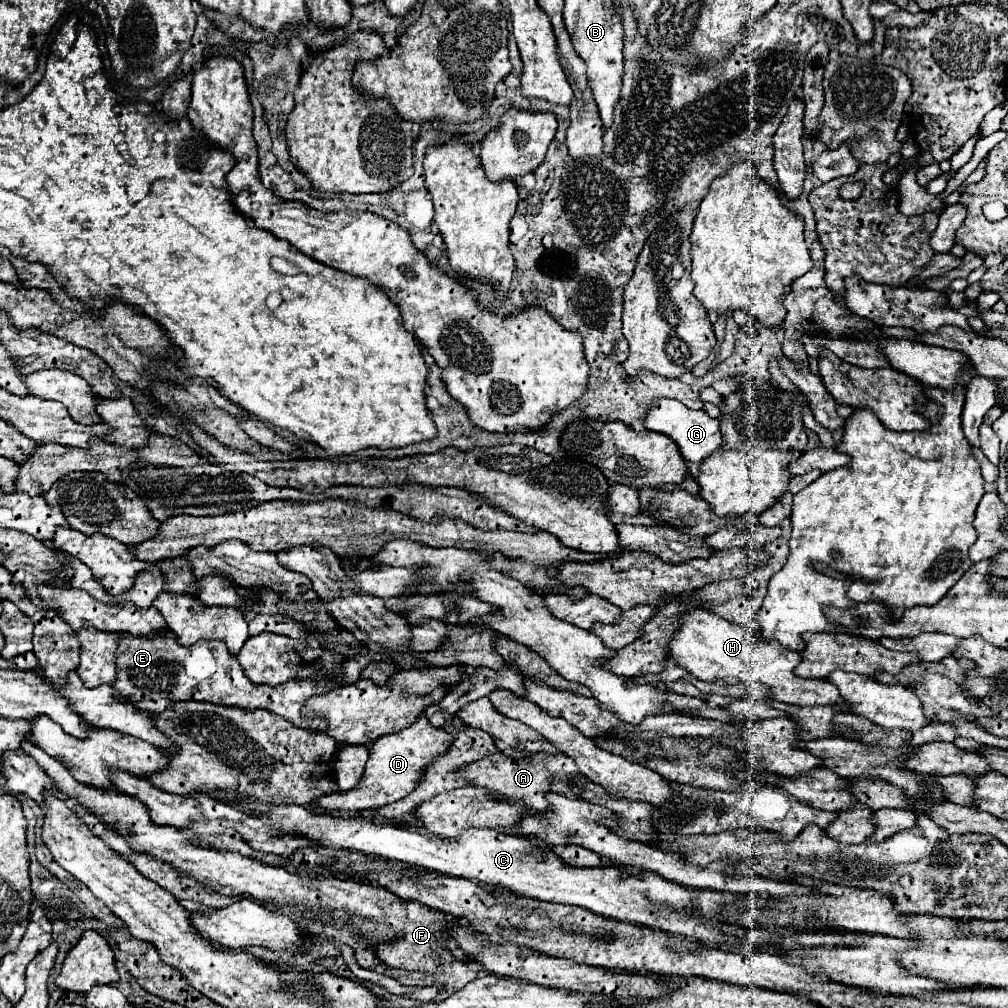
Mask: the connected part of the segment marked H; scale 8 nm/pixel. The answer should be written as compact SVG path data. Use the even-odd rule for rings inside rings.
M690 610L682 616L680 630L674 634L670 646L670 656L682 668L686 668L694 678L702 682L722 680L732 686L738 682L760 682L770 688L770 698L796 704L796 706L818 706L818 704L842 704L836 686L826 680L798 678L792 670L800 664L800 654L780 646L778 642L754 636L748 626L732 624L718 614L708 610Z

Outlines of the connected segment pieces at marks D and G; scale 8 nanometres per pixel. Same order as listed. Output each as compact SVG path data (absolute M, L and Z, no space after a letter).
M420 716L412 726L394 734L386 734L374 742L374 748L366 764L366 774L362 776L358 788L348 792L328 794L326 798L320 798L318 806L324 810L338 810L338 812L362 812L362 810L376 810L386 804L392 804L408 796L420 784L424 770L434 762L434 758L450 750L452 740L454 738L450 732L432 726L428 718Z
M670 398L654 400L652 406L648 408L646 418L644 418L644 426L646 426L646 430L660 432L660 434L672 438L676 442L682 458L692 464L700 464L708 454L716 452L722 446L722 434L720 434L718 420L710 418L704 410L686 408L678 400L670 400Z

